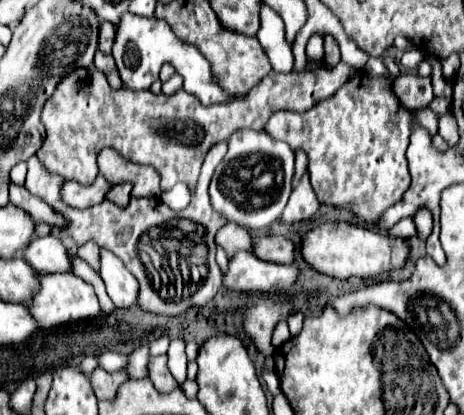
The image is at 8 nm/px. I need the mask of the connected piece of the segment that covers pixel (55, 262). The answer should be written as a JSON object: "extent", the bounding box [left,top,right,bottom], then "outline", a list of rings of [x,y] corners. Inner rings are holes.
{"extent":[22,235,70,273],"outline":[[[52,235],[32,239],[32,243],[28,243],[28,249],[22,251],[22,257],[28,265],[32,265],[40,273],[70,271],[66,247],[58,237]]]}

